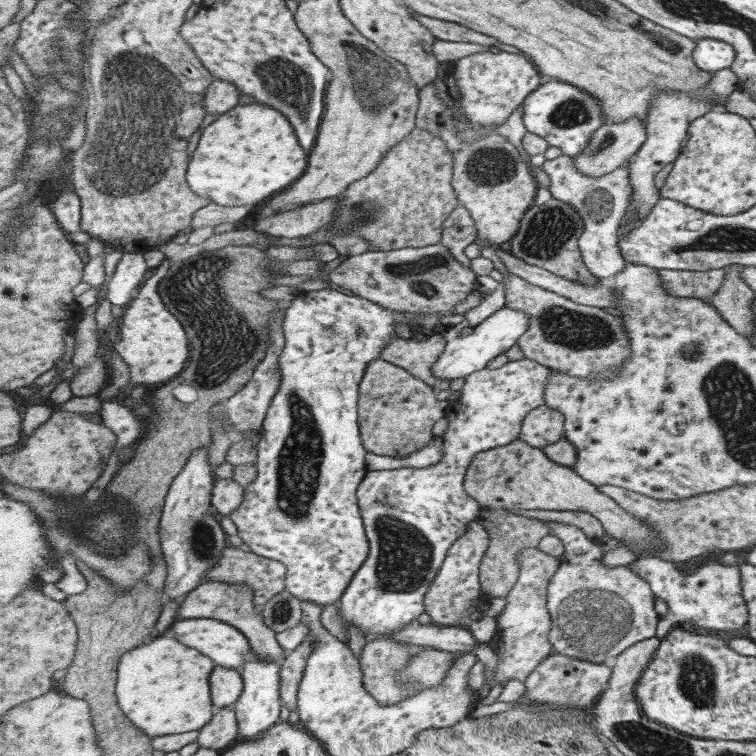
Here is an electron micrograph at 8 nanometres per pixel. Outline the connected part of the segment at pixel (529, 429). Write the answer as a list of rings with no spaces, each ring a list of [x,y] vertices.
[[[546,404],[526,417],[519,438],[535,448],[545,449],[565,438],[566,417]]]

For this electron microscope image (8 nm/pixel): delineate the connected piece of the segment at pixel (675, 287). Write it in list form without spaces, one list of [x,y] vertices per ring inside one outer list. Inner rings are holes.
[[[723,269],[709,271],[658,270],[662,288],[673,297],[711,300],[724,282]]]

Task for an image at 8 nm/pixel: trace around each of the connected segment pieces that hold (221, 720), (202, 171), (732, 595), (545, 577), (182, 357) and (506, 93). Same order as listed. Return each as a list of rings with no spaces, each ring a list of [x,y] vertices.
[[[234,707],[216,709],[211,722],[200,730],[198,744],[203,748],[217,750],[220,754],[239,741],[239,722]]]
[[[259,102],[237,105],[219,115],[213,126],[203,132],[186,178],[195,194],[209,197],[211,202],[225,206],[266,204],[269,196],[289,188],[309,166],[310,155],[299,144],[295,128],[283,112],[271,105]]]
[[[706,558],[691,574],[691,580],[683,586],[679,604],[670,604],[669,611],[658,624],[658,637],[663,638],[669,630],[680,624],[693,624],[705,630],[739,632],[747,624],[747,607],[741,596],[738,566],[723,566],[712,558]]]
[[[539,548],[523,550],[520,555],[521,574],[513,590],[507,595],[509,604],[497,619],[499,638],[503,642],[503,651],[498,656],[497,673],[493,681],[485,675],[485,663],[479,660],[469,676],[469,687],[476,691],[483,686],[505,686],[509,680],[519,680],[524,683],[529,675],[547,658],[554,654],[554,644],[550,641],[551,628],[554,621],[548,604],[549,583],[553,575],[559,571],[561,560],[550,556]]]
[[[166,261],[162,262],[139,290],[139,295],[125,308],[119,324],[121,342],[115,346],[121,358],[131,368],[131,384],[166,384],[182,374],[191,355],[189,338],[181,322],[167,310],[162,300],[160,284],[167,274]]]
[[[491,49],[452,63],[452,68],[461,92],[461,110],[471,122],[483,126],[505,126],[509,116],[545,80],[533,60],[523,52],[514,54]]]

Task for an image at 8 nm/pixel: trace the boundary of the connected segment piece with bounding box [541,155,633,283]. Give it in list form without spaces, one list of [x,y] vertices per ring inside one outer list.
[[[561,155],[553,160],[545,159],[541,169],[550,180],[548,190],[551,197],[571,204],[585,222],[585,232],[579,238],[579,248],[583,251],[583,258],[591,268],[591,274],[597,276],[601,282],[611,282],[619,276],[626,267],[622,249],[619,248],[619,230],[622,227],[623,217],[626,215],[631,196],[633,196],[633,183],[631,183],[631,162],[617,167],[615,171],[605,175],[585,175],[575,167],[573,157]]]

